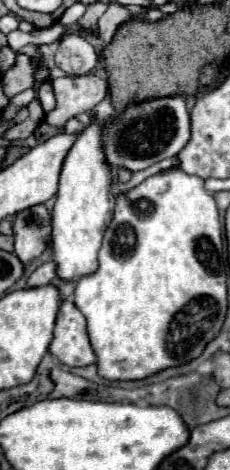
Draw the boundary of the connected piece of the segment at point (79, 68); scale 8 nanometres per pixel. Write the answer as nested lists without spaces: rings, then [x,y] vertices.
[[[70,33],[64,35],[58,51],[56,51],[56,65],[66,75],[88,75],[98,61],[94,47],[80,35]]]

